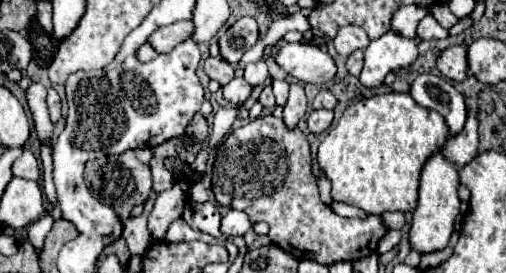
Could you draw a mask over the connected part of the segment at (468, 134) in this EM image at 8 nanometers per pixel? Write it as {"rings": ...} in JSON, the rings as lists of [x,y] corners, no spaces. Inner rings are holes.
{"rings":[[[472,107],[472,109],[468,109],[468,119],[466,119],[466,125],[464,125],[462,133],[448,139],[448,143],[442,149],[442,153],[450,161],[454,161],[458,169],[464,167],[466,163],[470,163],[476,157],[476,151],[478,151],[478,125],[480,125],[478,109]]]}

